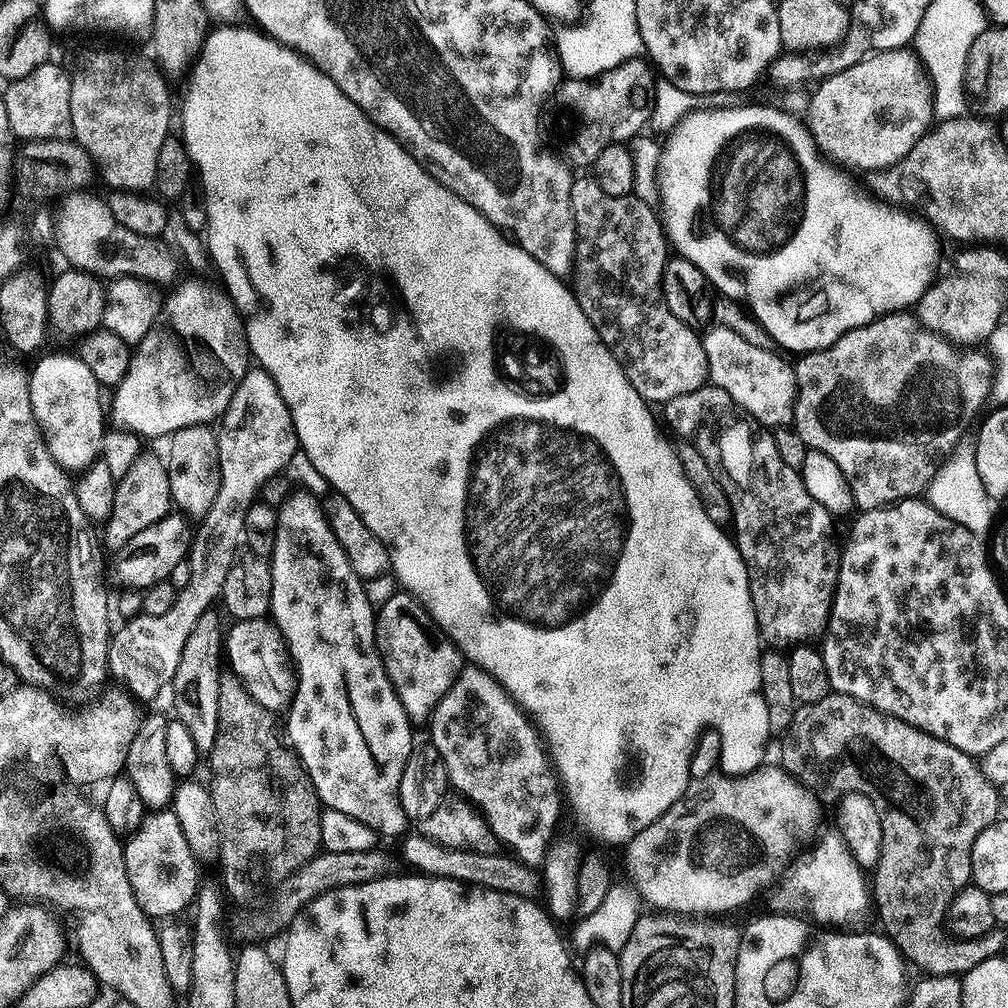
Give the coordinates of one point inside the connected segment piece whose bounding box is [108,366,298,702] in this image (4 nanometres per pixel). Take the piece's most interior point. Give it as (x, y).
(257, 440)

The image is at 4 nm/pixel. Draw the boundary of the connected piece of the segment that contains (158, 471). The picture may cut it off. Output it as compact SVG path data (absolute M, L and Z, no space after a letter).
M141 454L134 462L134 466L130 466L130 470L119 480L116 485L112 509L108 512L107 520L103 521L104 544L113 554L119 553L124 549L130 542L130 538L134 538L134 534L142 534L142 530L146 530L146 526L154 526L154 522L158 522L163 516L169 515L173 511L170 478L168 477L165 461L163 459L152 461L147 456L146 454Z

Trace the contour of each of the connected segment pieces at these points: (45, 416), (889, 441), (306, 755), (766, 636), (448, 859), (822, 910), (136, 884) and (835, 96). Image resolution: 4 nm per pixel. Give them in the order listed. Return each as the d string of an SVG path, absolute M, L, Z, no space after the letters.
M56 352L53 356L41 355L33 368L30 368L28 385L30 386L30 406L34 410L34 418L38 422L40 432L44 435L44 440L48 443L50 454L58 461L60 467L65 470L83 470L88 467L93 460L99 457L100 444L106 431L106 414L102 412L100 402L100 392L102 385L94 378L79 356L69 354L63 356L62 353Z
M911 311L891 312L885 316L878 316L866 326L858 326L842 334L842 338L838 338L838 342L834 342L828 348L801 355L797 359L800 361L795 361L796 404L792 407L791 427L795 428L798 438L802 438L805 448L826 454L826 458L830 458L838 466L850 488L852 503L860 512L885 508L887 504L899 504L901 500L919 497L927 493L928 483L934 478L940 465L960 447L965 439L964 431L968 427L971 429L977 423L981 415L980 407L990 400L994 383L994 360L987 351L984 353L979 350L980 348L976 346L961 346L947 336L928 328L920 321L919 316Z
M296 492L293 496L291 493L284 503L276 509L276 537L274 538L274 550L270 557L270 567L272 569L270 619L280 633L287 659L294 669L295 684L297 680L296 692L294 684L294 691L286 705L288 717L282 720L282 728L286 733L287 743L296 753L301 766L308 771L308 777L314 786L316 797L319 798L324 808L342 810L342 814L350 814L350 818L358 818L358 822L366 822L366 826L373 828L381 837L396 836L403 830L404 824L406 825L406 817L404 811L400 809L400 800L396 791L400 785L402 770L414 751L414 745L412 745L414 724L413 721L409 720L406 710L384 669L384 663L376 645L376 612L364 589L365 581L361 580L359 574L350 566L342 546L338 546L338 538L334 538L334 532L330 530L328 520L324 517L321 501L319 499L315 500L310 493Z
M709 382L703 388L690 390L690 394L682 394L678 398L669 400L667 404L663 405L662 412L664 412L665 422L680 435L679 439L693 444L698 450L698 454L702 454L702 458L706 458L706 466L710 466L710 470L714 470L714 478L718 478L718 482L726 494L728 505L732 511L730 528L734 533L736 548L748 568L748 585L752 595L756 625L760 628L761 641L768 646L784 646L780 644L795 646L815 641L815 636L817 639L823 633L825 625L828 624L828 615L832 612L832 595L836 589L836 575L840 569L837 549L832 549L832 523L834 523L832 513L826 510L826 506L822 506L818 502L814 502L814 498L810 498L810 490L806 490L799 471L786 466L786 462L782 462L782 458L778 454L775 435L764 425L756 423L744 409L739 408L734 402L734 398L730 398L730 394L726 394L726 390L717 388L715 384Z
M414 832L402 844L400 854L403 860L413 871L425 876L445 877L448 880L458 881L469 887L478 887L490 890L498 890L502 893L513 893L516 896L531 897L538 884L534 882L533 869L523 865L511 855L495 851L462 851L457 848L444 848L423 834Z
M829 830L809 852L794 860L783 869L782 875L775 881L776 889L768 896L768 904L772 907L769 909L773 913L803 914L817 925L831 926L836 930L863 925L860 923L867 918L868 912L870 916L870 884L865 869L854 862L839 834Z
M152 810L136 831L123 841L126 872L134 898L138 900L145 914L151 918L176 918L184 907L196 898L196 860L178 826L178 818L171 810Z
M908 46L874 52L862 62L850 66L850 70L842 70L819 81L812 90L812 97L808 100L807 133L815 147L821 153L824 151L824 156L829 161L835 162L844 170L861 168L864 172L876 174L892 167L902 158L906 158L906 154L910 154L912 147L934 124L929 82L915 51Z

